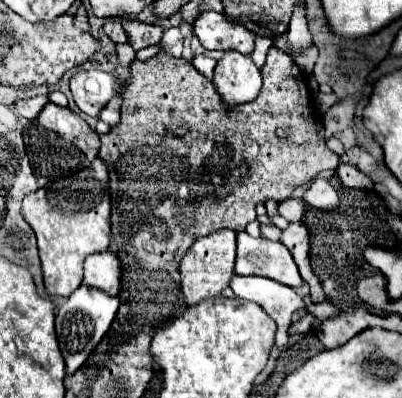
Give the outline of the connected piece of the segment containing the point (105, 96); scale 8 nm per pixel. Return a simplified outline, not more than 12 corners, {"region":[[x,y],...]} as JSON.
{"region":[[82,70],[70,80],[76,106],[98,116],[116,96],[118,78]]}

